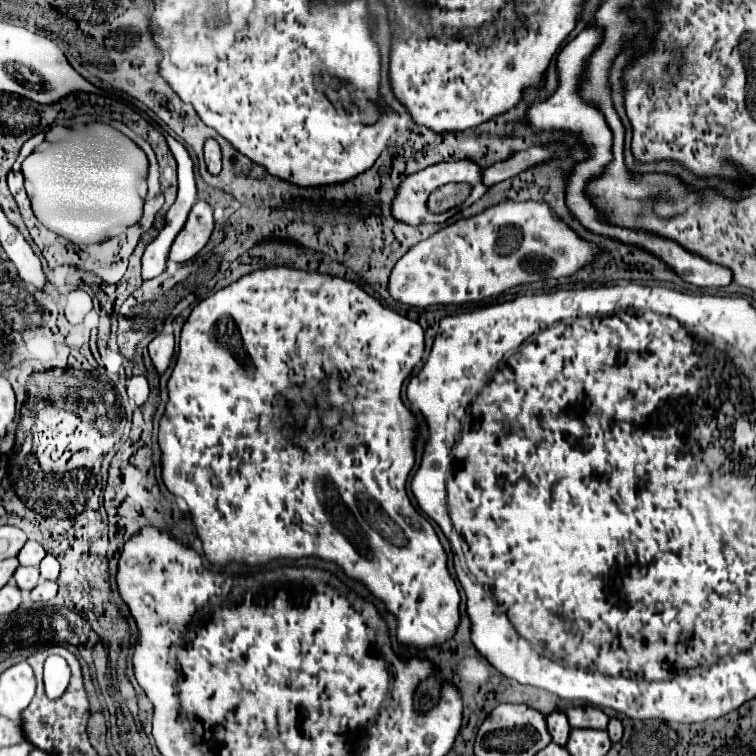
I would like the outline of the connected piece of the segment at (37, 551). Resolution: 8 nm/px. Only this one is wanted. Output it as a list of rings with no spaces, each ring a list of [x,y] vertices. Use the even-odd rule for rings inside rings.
[[[26,541],[26,545],[18,553],[18,561],[20,561],[20,565],[36,567],[44,559],[44,555],[46,555],[46,551],[44,551],[44,547],[38,541]]]

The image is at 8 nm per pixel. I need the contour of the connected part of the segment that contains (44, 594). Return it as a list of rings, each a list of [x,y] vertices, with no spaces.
[[[41,581],[30,593],[30,598],[34,602],[48,602],[53,599],[58,592],[58,584],[55,581]]]

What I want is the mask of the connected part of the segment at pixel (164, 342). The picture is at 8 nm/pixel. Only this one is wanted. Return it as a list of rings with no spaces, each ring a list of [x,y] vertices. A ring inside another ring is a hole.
[[[158,333],[150,341],[148,351],[150,351],[152,363],[158,369],[158,373],[164,373],[170,365],[172,355],[174,355],[174,337],[172,337],[172,333]]]

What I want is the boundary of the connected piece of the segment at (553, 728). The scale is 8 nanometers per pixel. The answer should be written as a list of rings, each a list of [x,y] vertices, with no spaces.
[[[562,711],[550,713],[550,715],[546,717],[546,721],[548,721],[548,731],[550,731],[550,735],[552,735],[552,741],[558,743],[558,745],[566,745],[568,733],[570,733],[570,725],[568,725],[566,713],[562,713]]]

